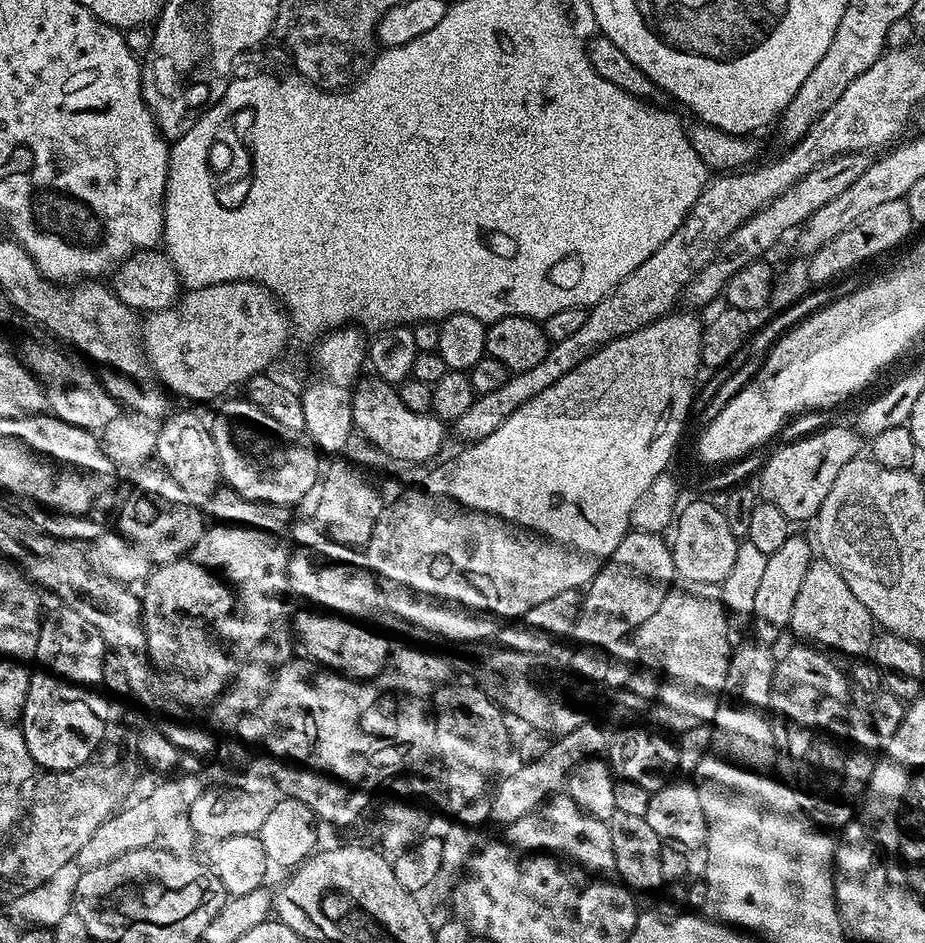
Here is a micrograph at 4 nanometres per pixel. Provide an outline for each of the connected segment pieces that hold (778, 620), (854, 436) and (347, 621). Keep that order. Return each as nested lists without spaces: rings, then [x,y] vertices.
[[[796,534],[789,535],[788,540],[774,554],[764,561],[760,572],[760,581],[752,592],[752,628],[756,631],[755,639],[760,642],[773,642],[791,625],[794,614],[794,601],[798,599],[798,589],[806,578],[814,559],[814,548]]]
[[[855,427],[828,428],[825,432],[816,432],[813,436],[804,436],[793,444],[784,444],[772,457],[763,461],[758,472],[758,492],[767,503],[778,506],[782,514],[786,514],[789,522],[796,520],[811,521],[820,513],[822,502],[826,502],[826,494],[830,494],[830,486],[834,486],[834,478],[838,478],[838,470],[846,466],[846,462],[857,459],[861,455],[862,437]]]
[[[308,610],[312,612],[300,612],[296,616],[296,636],[300,644],[305,648],[307,655],[315,663],[347,676],[350,680],[371,680],[388,664],[390,647],[389,637],[379,636],[368,628],[363,628],[363,623],[355,619],[333,614],[327,610]]]

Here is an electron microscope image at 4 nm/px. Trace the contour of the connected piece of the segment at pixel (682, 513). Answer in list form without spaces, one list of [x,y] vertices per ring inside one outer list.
[[[692,500],[688,505],[679,509],[678,515],[674,520],[674,529],[676,533],[670,536],[670,547],[674,566],[676,567],[677,577],[688,584],[714,584],[723,585],[723,580],[728,580],[732,576],[732,571],[736,568],[736,559],[740,556],[738,537],[734,530],[726,523],[724,509],[719,503],[711,504],[708,500]]]

